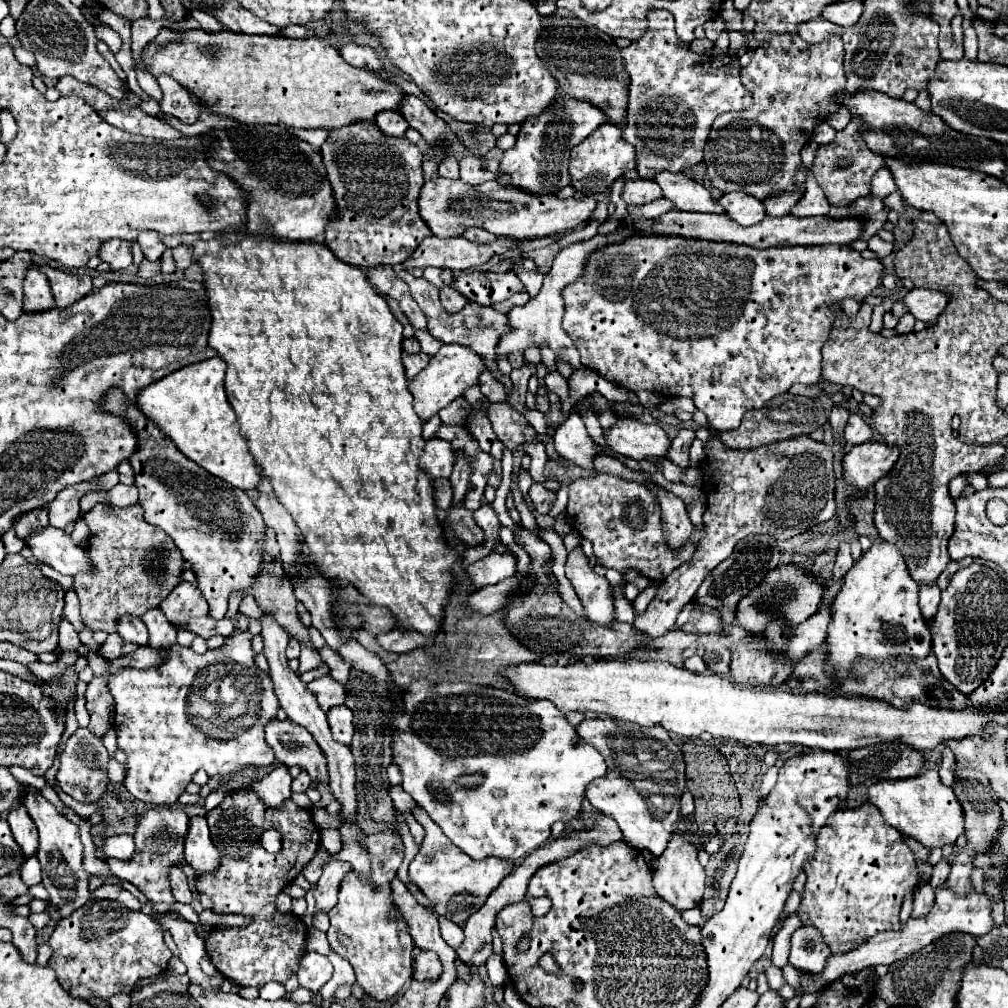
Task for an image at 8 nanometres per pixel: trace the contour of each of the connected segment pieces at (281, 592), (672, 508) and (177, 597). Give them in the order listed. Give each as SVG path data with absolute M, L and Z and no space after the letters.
M266 528L266 546L264 546L264 560L262 560L262 570L254 582L254 586L250 588L250 594L256 598L258 606L262 608L264 614L270 614L274 616L274 620L292 636L296 636L302 644L306 644L310 650L316 650L314 644L310 642L308 638L308 628L302 624L302 620L298 618L296 614L296 598L294 598L294 590L292 590L292 584L290 580L286 578L286 572L282 568L282 562L280 562L280 552L278 552L278 544L276 544L276 538L274 538L274 532L270 528Z
M652 490L652 492L660 500L662 530L666 536L666 544L672 548L672 552L680 552L690 542L690 536L696 530L688 518L686 504L672 492L664 492L664 490Z
M180 582L178 588L174 588L166 600L162 600L160 610L170 622L182 626L194 616L206 616L208 602L204 600L196 582Z

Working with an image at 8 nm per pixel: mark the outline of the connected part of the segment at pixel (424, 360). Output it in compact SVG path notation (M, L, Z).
M404 352L404 366L406 366L408 382L412 382L414 376L418 376L418 372L422 372L428 362L430 362L430 356L424 352L418 352L418 354L406 354Z

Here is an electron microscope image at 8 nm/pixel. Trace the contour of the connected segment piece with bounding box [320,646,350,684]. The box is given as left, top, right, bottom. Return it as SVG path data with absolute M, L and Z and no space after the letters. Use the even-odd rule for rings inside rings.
M324 646L324 648L320 650L320 656L322 656L322 662L328 664L330 676L332 676L336 682L346 684L348 678L350 678L350 664L346 664L346 662L344 662L332 648L328 648L328 646Z

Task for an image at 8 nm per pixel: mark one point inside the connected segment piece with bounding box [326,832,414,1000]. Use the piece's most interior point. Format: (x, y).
(364, 928)

